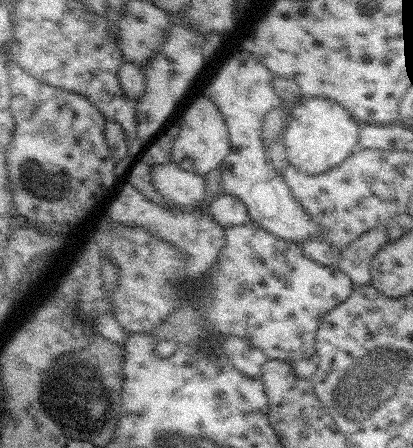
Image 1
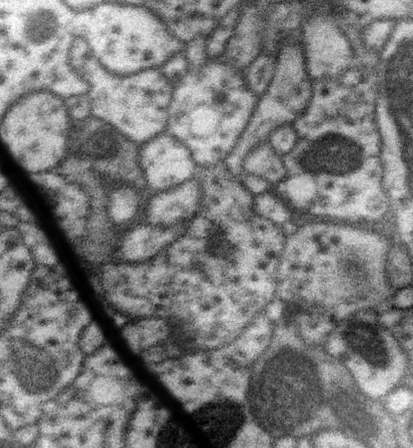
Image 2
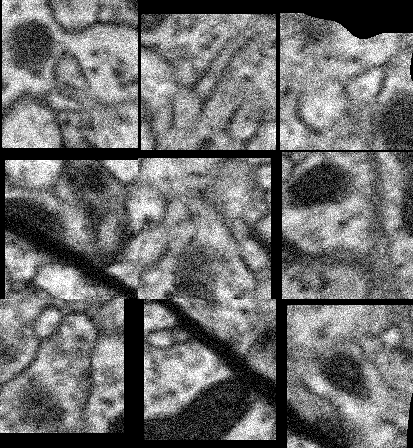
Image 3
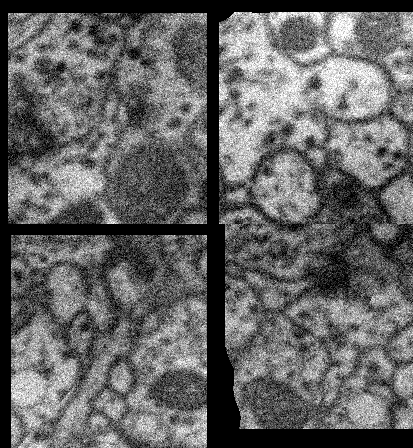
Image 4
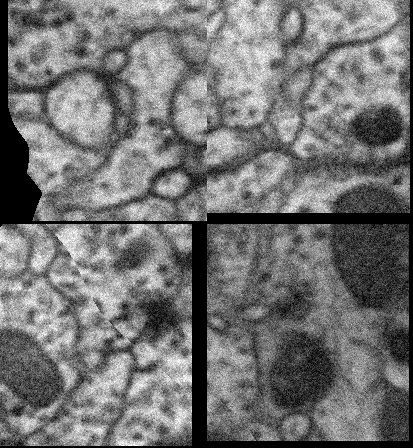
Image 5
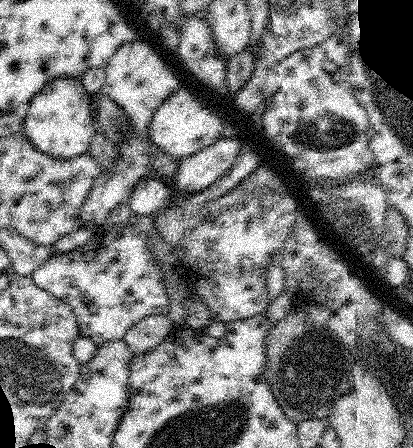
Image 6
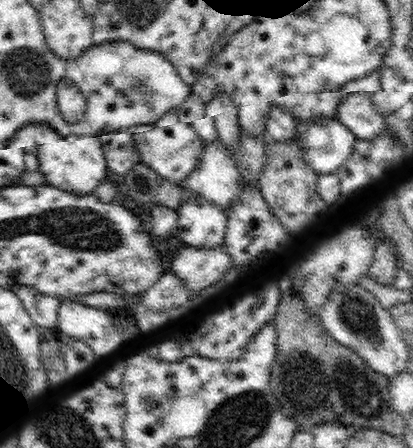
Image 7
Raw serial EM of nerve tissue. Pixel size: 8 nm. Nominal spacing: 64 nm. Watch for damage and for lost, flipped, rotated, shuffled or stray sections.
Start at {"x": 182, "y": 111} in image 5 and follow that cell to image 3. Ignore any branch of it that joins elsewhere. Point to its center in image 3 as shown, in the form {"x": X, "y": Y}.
{"x": 141, "y": 208}

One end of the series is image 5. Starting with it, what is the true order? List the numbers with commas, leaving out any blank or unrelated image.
5, 1, 6, 4, 2, 3, 7

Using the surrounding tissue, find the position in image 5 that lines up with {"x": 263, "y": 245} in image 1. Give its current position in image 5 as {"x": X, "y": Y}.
{"x": 136, "y": 214}

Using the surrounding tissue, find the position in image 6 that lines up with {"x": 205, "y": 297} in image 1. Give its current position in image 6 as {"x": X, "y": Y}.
{"x": 178, "y": 284}

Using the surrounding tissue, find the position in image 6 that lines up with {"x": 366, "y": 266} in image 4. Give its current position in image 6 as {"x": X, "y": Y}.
{"x": 119, "y": 233}

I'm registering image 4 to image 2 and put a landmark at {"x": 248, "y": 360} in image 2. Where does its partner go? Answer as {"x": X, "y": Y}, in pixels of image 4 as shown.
{"x": 104, "y": 157}

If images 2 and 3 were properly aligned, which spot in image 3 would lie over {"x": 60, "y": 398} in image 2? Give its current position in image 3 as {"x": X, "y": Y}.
{"x": 18, "y": 382}

